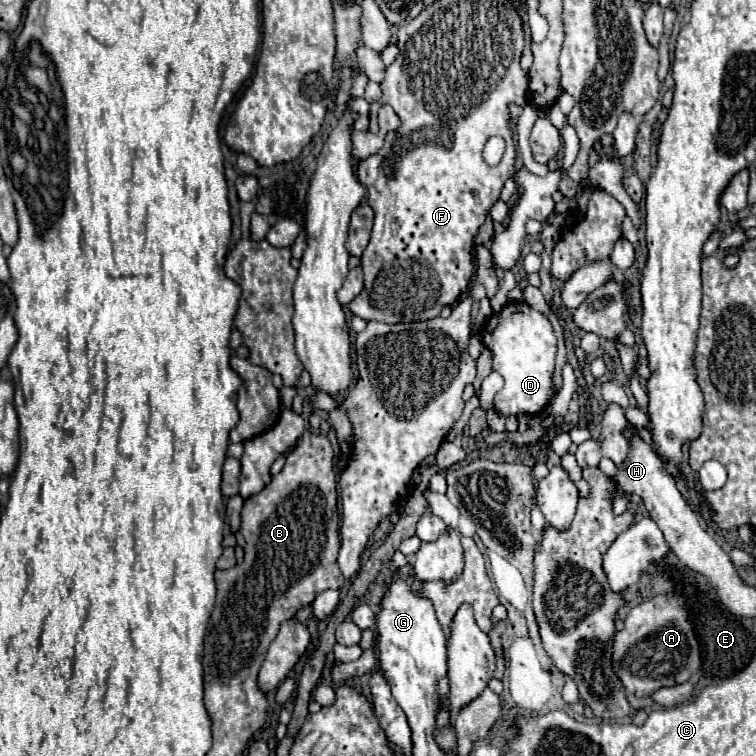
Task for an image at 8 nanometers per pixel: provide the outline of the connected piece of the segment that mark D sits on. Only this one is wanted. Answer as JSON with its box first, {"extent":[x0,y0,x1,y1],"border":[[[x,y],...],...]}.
{"extent":[480,303,556,415],"border":[[[508,303],[500,313],[494,313],[480,329],[484,347],[492,353],[494,371],[504,377],[504,387],[494,397],[494,407],[504,415],[536,415],[554,395],[554,363],[556,335],[552,323],[526,303]]]}

